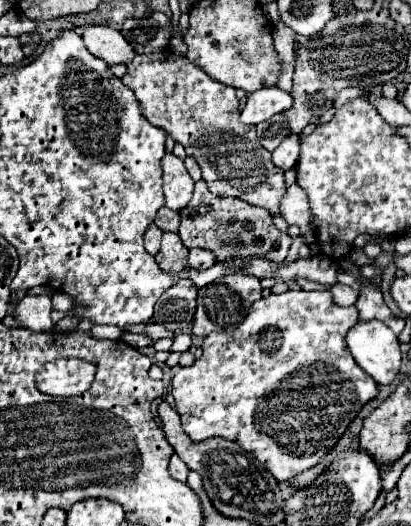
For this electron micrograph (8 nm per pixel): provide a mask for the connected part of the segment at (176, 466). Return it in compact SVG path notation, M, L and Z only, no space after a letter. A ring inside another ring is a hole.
M173 454L169 460L169 474L171 474L171 478L175 478L179 482L187 482L189 468L183 464L183 460L177 454Z

